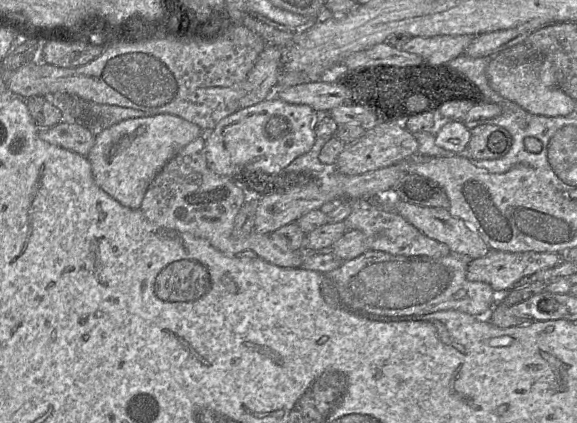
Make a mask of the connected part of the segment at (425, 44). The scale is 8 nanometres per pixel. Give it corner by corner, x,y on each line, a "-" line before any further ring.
472,35
412,37
399,50
416,54
432,66
441,66
463,55
473,38

